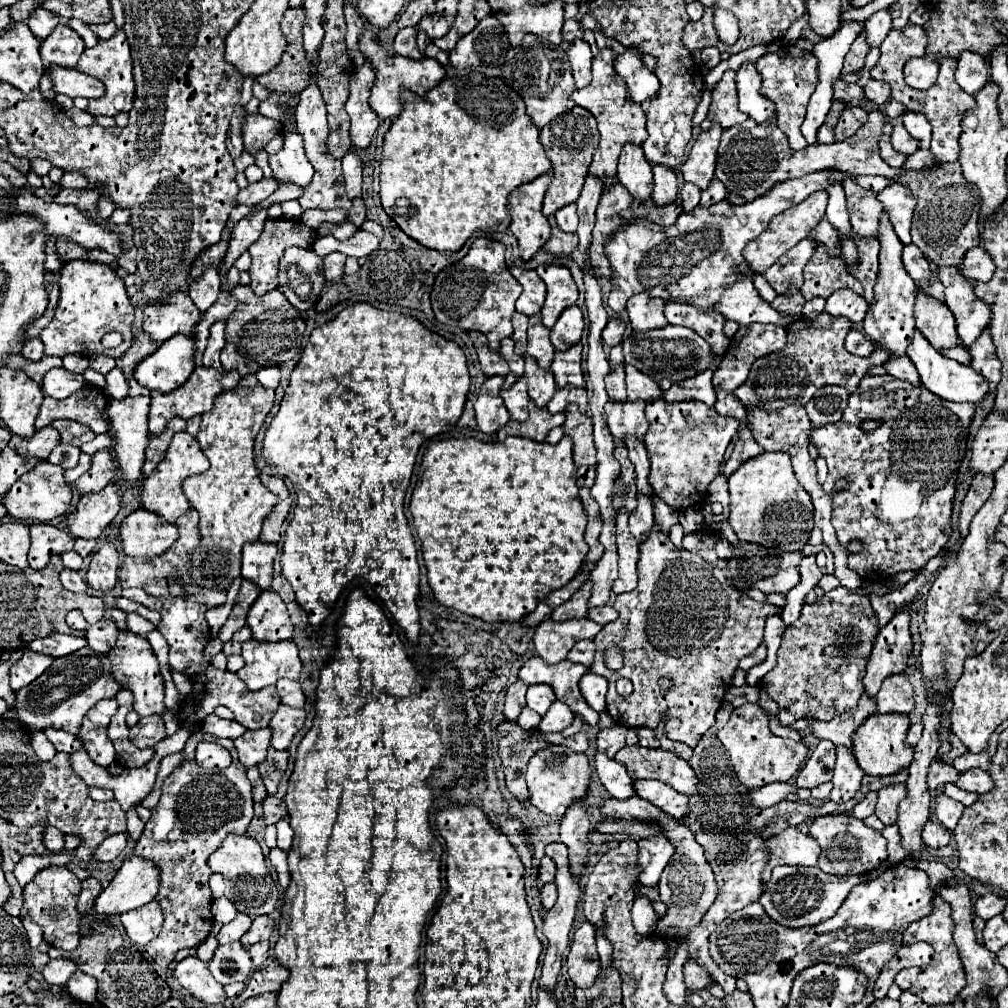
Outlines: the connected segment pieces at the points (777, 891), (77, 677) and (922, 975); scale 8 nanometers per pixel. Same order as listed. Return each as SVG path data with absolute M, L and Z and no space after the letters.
M776 867L772 871L772 879L764 885L764 893L760 897L760 905L768 913L768 917L788 929L812 927L836 915L842 901L848 897L850 889L858 883L870 881L868 877L836 877L824 873L820 867Z
M90 647L78 649L66 657L54 659L50 669L36 681L16 693L18 713L10 713L10 719L20 721L28 731L36 733L44 727L58 727L72 735L78 735L82 717L86 711L102 699L112 699L120 685L112 677L112 665L104 653L94 653Z
M936 895L934 911L904 931L904 943L926 941L932 945L934 949L933 962L921 968L911 967L901 970L895 976L894 981L902 991L910 991L910 993L918 995L928 1005L944 1005L944 1003L956 1001L958 993L964 989L966 975L964 975L964 967L962 967L962 961L958 955L958 949L952 939L952 931L954 931L954 921L950 917L950 905Z

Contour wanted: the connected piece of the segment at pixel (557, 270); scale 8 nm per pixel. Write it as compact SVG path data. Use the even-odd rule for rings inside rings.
M538 265L536 273L546 283L546 303L542 307L542 323L546 327L554 327L560 313L576 303L578 289L568 267Z

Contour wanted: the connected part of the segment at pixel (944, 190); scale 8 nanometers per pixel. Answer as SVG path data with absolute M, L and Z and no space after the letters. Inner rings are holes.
M940 163L932 171L900 171L898 183L910 187L914 197L918 199L918 205L914 209L912 219L912 243L936 265L954 265L960 267L966 251L970 247L976 247L980 243L980 231L978 231L978 217L980 217L980 205L982 197L978 193L978 187L974 183L968 183L962 175L960 163Z

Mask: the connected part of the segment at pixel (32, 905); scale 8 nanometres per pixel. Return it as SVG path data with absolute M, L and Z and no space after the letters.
M50 865L42 869L26 887L24 887L24 907L20 917L32 917L42 927L44 941L52 947L74 951L80 943L80 915L76 911L76 899L82 885L80 879L66 867Z

